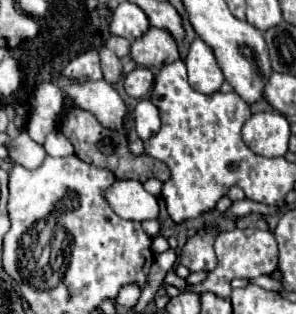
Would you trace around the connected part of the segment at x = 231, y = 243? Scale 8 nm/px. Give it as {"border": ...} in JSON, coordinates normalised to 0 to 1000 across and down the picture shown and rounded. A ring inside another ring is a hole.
{"border":[[[828,726],[828,732],[747,739],[726,764],[726,809],[733,809],[733,854],[706,873],[693,898],[652,911],[652,930],[672,936],[720,930],[747,949],[774,949],[787,885],[868,885],[882,873],[916,879],[936,854],[936,771],[909,732]]]}

